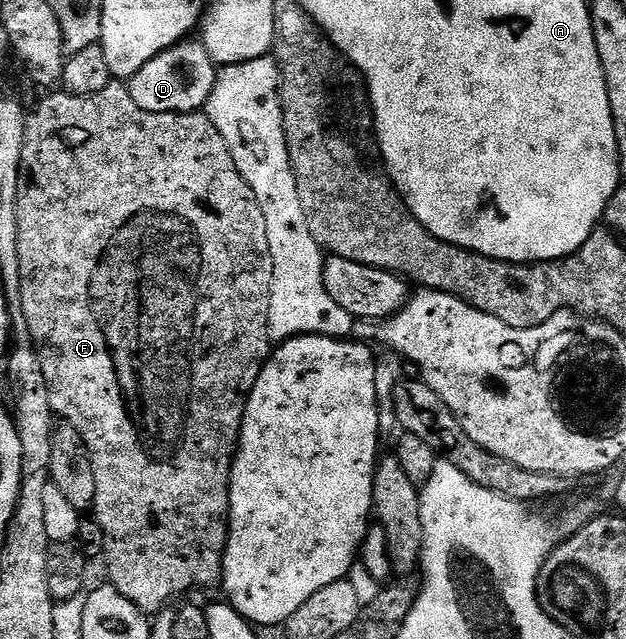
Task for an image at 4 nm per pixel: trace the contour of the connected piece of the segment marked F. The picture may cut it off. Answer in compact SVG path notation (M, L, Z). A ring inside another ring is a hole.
M111 80L104 92L96 92L92 96L67 94L65 92L50 92L46 99L33 111L29 111L26 127L24 128L24 152L22 153L22 167L18 181L18 207L16 220L20 228L20 298L24 300L24 316L28 316L28 328L32 332L34 348L40 356L40 368L44 368L44 380L48 384L50 406L59 419L73 424L76 432L84 440L90 453L92 468L96 476L96 500L92 507L92 514L98 519L100 528L104 532L106 548L104 561L110 565L109 581L124 596L130 600L143 614L157 616L171 605L173 598L189 592L193 586L210 586L219 581L222 576L222 561L226 551L226 537L230 531L230 469L234 466L234 453L238 451L238 437L242 431L242 417L246 411L246 401L250 399L252 388L266 366L272 353L272 343L268 336L268 308L272 296L274 283L274 265L272 252L268 248L268 224L264 224L264 212L252 192L252 188L240 176L236 164L232 160L232 152L228 144L224 144L224 136L212 124L212 120L204 112L193 114L169 114L168 112L144 112L136 100L132 100L129 85L118 80Z

